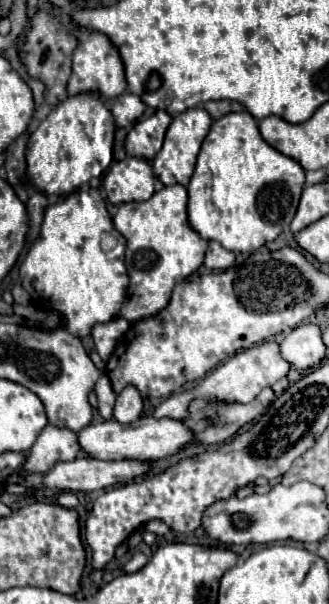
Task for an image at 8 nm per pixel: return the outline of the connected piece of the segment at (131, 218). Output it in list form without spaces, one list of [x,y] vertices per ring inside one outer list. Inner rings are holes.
[[[170,185],[156,191],[148,201],[122,203],[114,215],[114,225],[126,237],[128,257],[126,269],[130,277],[128,297],[120,309],[120,315],[136,323],[138,319],[152,317],[168,305],[170,293],[176,283],[182,283],[188,275],[198,271],[204,263],[208,241],[204,241],[188,223],[188,191],[184,185]]]

